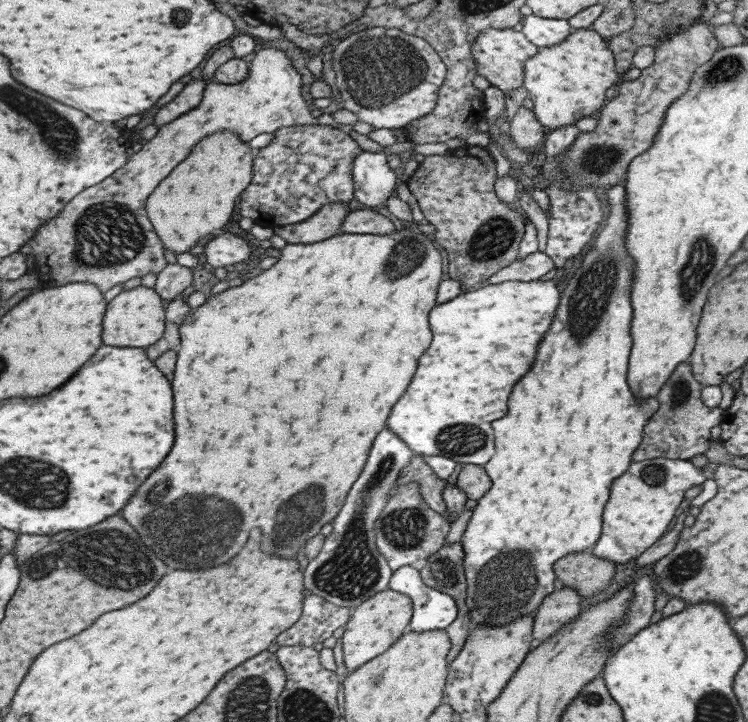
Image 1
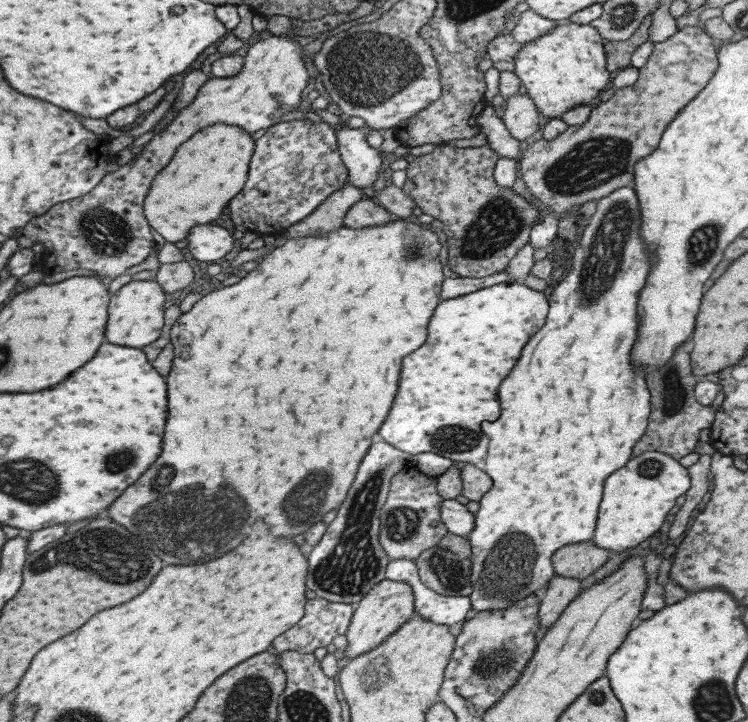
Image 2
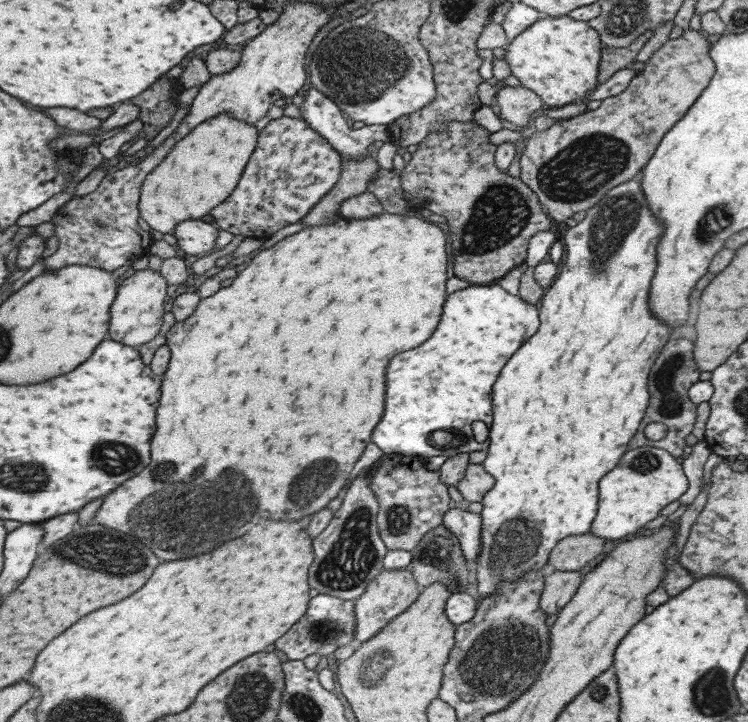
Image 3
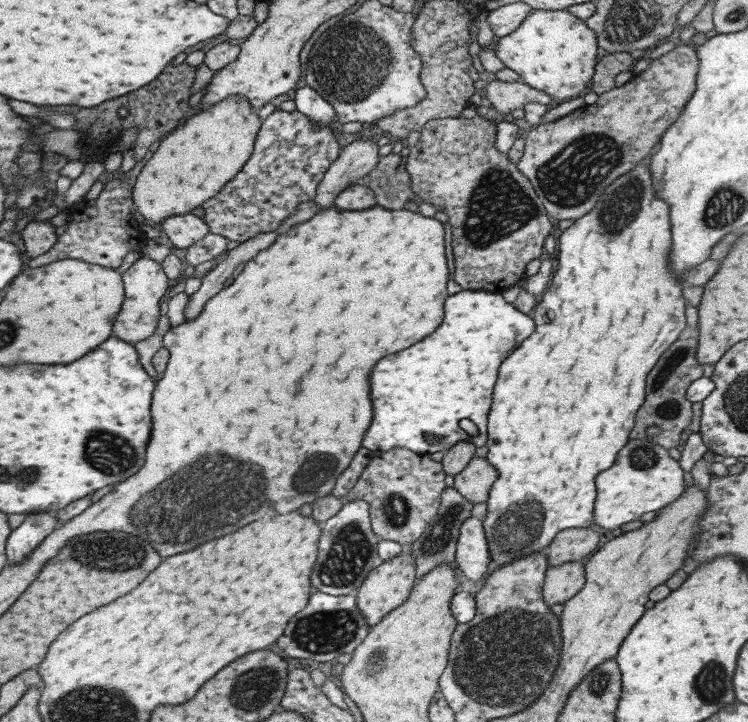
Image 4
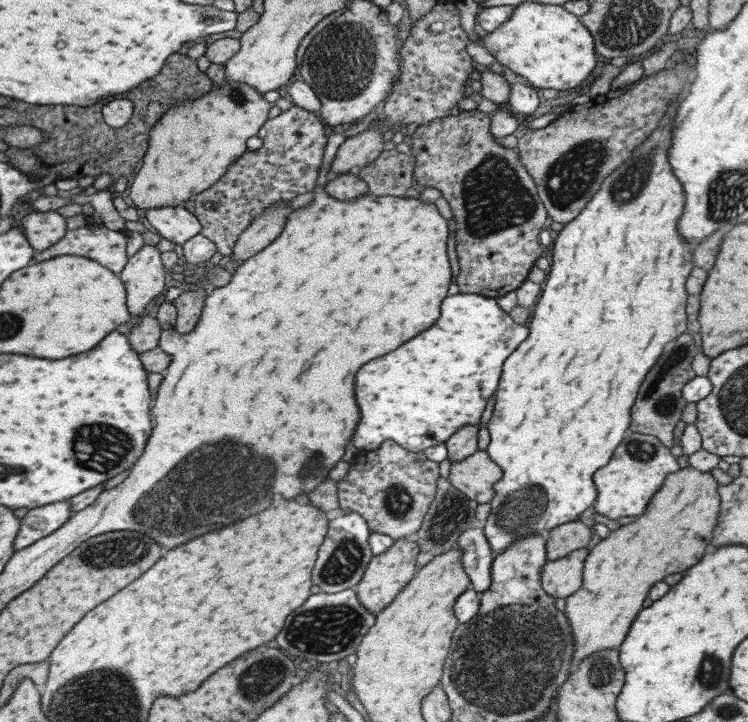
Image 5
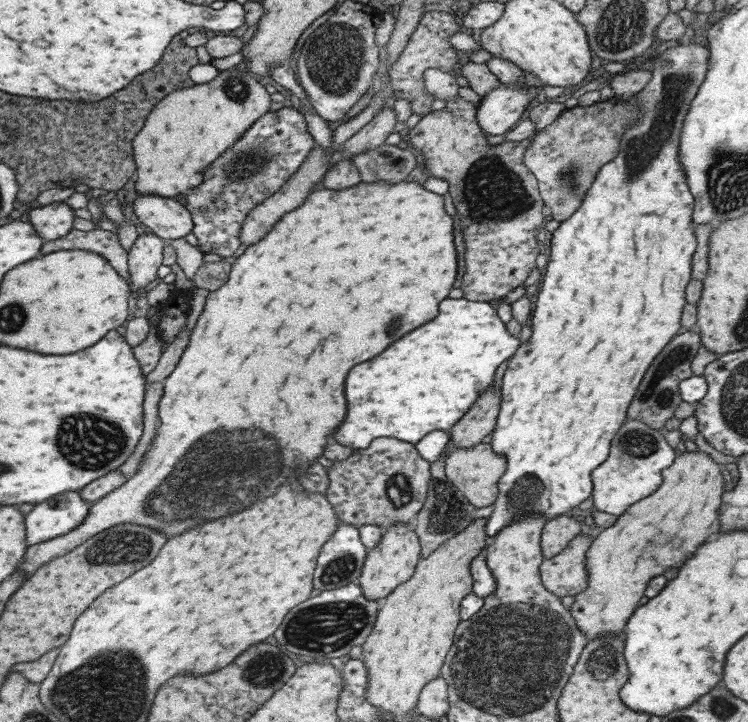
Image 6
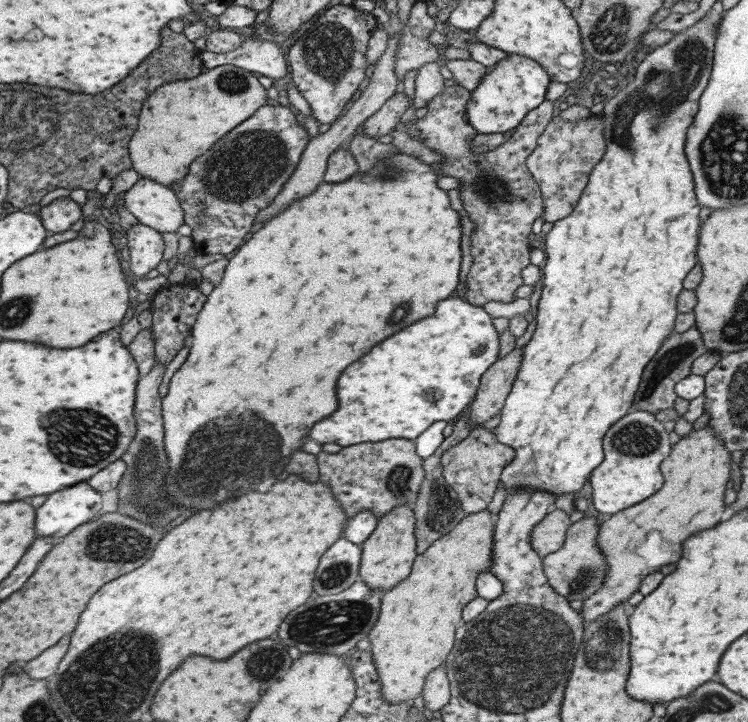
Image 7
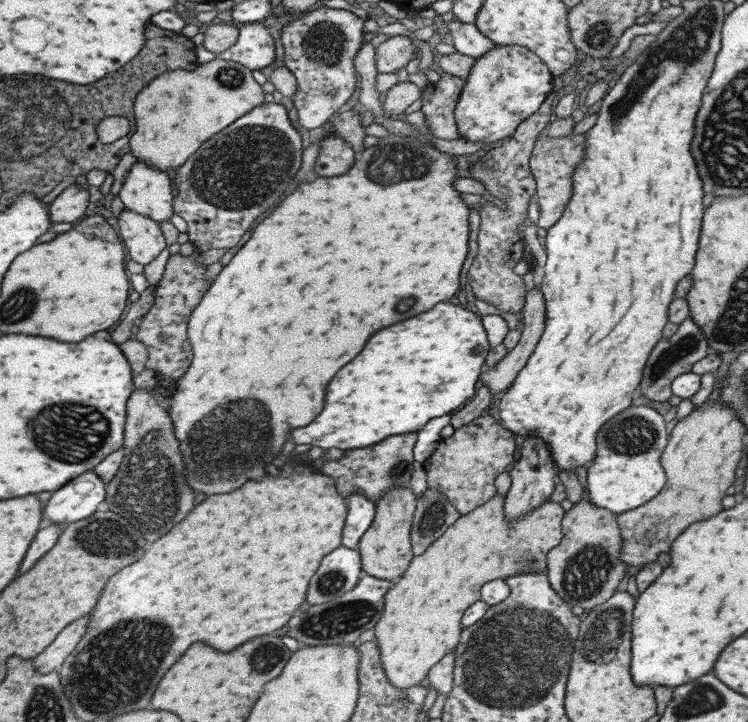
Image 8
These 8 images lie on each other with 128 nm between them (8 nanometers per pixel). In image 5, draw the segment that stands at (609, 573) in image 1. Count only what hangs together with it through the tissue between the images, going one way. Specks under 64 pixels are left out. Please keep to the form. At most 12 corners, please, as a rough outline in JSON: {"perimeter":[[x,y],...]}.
{"perimeter":[[580,520],[545,535],[547,560],[586,547],[592,529]]}

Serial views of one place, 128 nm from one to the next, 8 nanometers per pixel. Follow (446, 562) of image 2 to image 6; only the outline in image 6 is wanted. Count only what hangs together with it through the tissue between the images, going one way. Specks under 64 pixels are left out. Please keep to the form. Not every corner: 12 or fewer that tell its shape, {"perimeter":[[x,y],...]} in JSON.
{"perimeter":[[431,462],[428,496],[413,523],[426,558],[478,510],[445,475]]}

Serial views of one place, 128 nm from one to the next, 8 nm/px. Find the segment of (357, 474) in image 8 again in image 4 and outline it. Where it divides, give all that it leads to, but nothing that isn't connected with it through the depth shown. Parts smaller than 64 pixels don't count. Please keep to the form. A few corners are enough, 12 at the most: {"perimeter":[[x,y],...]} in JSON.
{"perimeter":[[402,447],[373,453],[343,502],[408,547],[439,510],[442,462]]}

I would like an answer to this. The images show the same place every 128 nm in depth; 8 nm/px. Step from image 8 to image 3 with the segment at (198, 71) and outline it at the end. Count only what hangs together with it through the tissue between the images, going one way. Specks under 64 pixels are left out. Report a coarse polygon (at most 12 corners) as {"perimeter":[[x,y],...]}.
{"perimeter":[[255,125],[195,126],[144,179],[140,217],[173,234],[231,195]]}

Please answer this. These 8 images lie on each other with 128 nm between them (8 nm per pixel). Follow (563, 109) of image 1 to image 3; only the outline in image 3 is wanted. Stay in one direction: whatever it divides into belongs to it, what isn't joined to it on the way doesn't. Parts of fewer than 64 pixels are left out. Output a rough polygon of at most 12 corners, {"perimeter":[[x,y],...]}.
{"perimeter":[[542,15],[503,59],[543,104],[600,85],[598,31]]}

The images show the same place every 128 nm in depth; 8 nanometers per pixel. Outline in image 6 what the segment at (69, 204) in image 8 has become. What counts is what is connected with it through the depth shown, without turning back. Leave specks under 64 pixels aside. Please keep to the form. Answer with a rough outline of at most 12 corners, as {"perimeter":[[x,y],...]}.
{"perimeter":[[61,201],[28,211],[44,241],[73,229],[74,209]]}

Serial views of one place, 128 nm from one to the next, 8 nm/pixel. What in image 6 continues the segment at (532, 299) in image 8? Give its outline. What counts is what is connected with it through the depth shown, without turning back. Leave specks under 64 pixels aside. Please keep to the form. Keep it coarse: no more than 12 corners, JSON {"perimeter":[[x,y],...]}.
{"perimeter":[[494,383],[450,430],[456,447],[491,434],[501,411]]}

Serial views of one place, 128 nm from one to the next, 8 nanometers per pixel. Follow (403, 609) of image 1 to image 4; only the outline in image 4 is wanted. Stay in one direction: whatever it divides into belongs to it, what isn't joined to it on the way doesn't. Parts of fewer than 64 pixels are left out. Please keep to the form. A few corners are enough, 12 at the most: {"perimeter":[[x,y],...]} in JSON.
{"perimeter":[[406,547],[374,568],[357,606],[374,628],[408,600],[415,556]]}

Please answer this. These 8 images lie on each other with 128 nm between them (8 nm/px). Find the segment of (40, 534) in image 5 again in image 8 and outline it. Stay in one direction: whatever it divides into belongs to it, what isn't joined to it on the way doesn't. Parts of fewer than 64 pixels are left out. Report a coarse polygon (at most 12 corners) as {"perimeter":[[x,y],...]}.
{"perimeter":[[94,470],[52,494],[44,516],[57,525],[88,518],[106,500]]}

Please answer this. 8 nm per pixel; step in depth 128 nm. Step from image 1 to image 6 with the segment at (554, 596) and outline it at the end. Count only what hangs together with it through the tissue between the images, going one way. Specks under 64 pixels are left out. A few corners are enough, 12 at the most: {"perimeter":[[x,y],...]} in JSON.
{"perimeter":[[580,533],[539,572],[548,592],[576,596],[588,586],[593,538]]}

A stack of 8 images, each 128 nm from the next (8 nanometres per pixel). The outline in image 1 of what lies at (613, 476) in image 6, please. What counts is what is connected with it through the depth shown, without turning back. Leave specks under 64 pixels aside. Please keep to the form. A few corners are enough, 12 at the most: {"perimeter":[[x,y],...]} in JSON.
{"perimeter":[[690,460],[632,462],[612,482],[594,554],[626,564],[706,480]]}

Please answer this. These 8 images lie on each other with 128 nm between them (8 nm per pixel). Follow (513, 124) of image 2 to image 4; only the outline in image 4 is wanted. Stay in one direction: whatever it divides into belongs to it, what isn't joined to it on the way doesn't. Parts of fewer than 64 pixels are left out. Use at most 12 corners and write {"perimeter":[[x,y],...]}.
{"perimeter":[[496,79],[482,94],[497,118],[530,103],[548,106],[544,92],[520,80]]}

